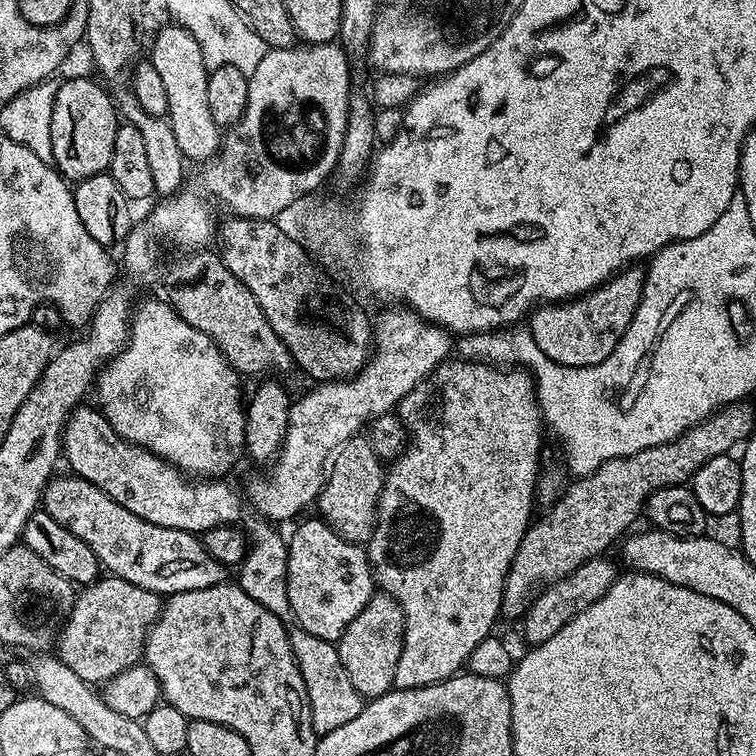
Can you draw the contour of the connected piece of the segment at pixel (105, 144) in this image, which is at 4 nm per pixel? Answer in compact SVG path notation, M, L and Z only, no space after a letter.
M84 76L65 79L54 98L54 118L50 118L50 146L54 146L52 164L69 182L79 182L99 172L107 172L110 158L114 158L118 113L113 97L108 97L104 93L105 85L100 84Z

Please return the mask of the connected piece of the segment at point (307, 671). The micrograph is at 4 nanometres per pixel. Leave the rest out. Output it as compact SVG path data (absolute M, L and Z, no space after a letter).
M299 626L288 628L290 646L294 650L294 658L298 670L302 674L302 682L306 682L306 694L310 702L310 718L314 722L317 737L330 734L330 730L338 730L338 726L346 726L364 709L365 697L358 694L354 682L350 682L346 674L346 666L342 666L340 649L331 640L323 640Z

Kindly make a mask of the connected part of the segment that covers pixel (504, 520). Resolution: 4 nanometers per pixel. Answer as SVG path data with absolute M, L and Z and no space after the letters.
M449 358L444 363L439 364L433 370L432 375L425 378L410 394L406 394L406 398L402 398L402 402L400 403L398 415L404 427L408 429L408 442L404 451L387 465L384 489L376 507L376 529L373 530L372 537L368 539L366 551L368 560L372 563L372 575L376 578L377 589L381 593L393 596L398 602L398 606L402 606L402 614L404 615L404 649L398 658L395 687L421 688L422 686L437 684L457 675L467 665L470 654L474 654L474 646L478 646L478 642L482 642L487 636L493 635L494 629L492 627L495 626L496 620L499 621L501 619L500 607L502 606L502 594L504 593L506 574L514 562L514 554L518 554L518 546L522 546L522 538L526 534L526 530L534 520L534 515L532 516L532 499L538 496L538 481L542 476L542 472L540 472L540 428L542 429L542 417L540 415L540 404L536 400L536 385L533 384L532 378L528 375L527 371L521 370L516 366L497 366L479 360L461 360L459 358Z

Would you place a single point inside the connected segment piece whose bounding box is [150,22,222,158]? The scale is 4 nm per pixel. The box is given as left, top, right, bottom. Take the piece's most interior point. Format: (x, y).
(178, 59)

